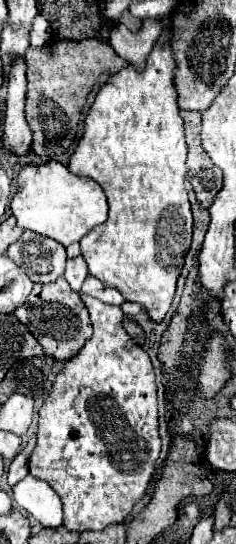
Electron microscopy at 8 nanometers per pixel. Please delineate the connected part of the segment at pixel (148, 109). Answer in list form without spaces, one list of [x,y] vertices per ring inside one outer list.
[[[164,16],[160,20],[164,30],[154,42],[144,70],[136,70],[134,64],[126,64],[100,86],[84,120],[84,134],[78,138],[78,144],[68,160],[68,170],[72,174],[92,178],[102,186],[110,206],[108,220],[80,240],[82,256],[90,274],[106,286],[116,288],[128,302],[142,304],[142,308],[148,310],[150,318],[156,322],[164,320],[164,314],[172,304],[176,280],[192,242],[192,212],[188,192],[184,188],[186,136],[174,88],[176,58],[172,56],[172,16]]]

